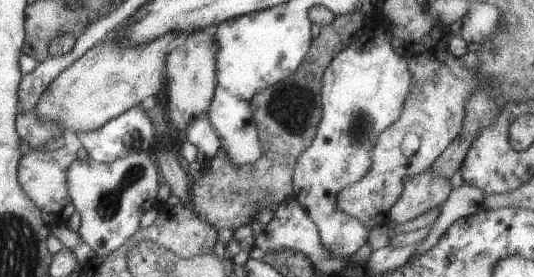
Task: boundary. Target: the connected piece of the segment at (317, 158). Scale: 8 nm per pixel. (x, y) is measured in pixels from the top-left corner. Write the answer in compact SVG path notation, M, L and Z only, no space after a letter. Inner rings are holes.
M345 45L344 48L336 54L337 57L332 57L333 65L329 65L330 69L324 69L325 93L320 93L320 97L325 97L325 117L321 116L315 139L313 139L312 143L309 144L309 147L301 153L299 160L297 160L296 171L293 172L293 195L295 199L306 209L306 212L309 213L309 217L316 223L318 232L320 233L322 246L325 246L334 254L351 256L352 253L357 251L357 249L366 242L370 230L365 224L362 224L361 220L350 216L348 213L345 213L337 207L337 195L338 193L341 193L343 189L347 188L348 185L355 184L356 181L361 180L368 173L368 170L372 165L372 150L374 149L374 144L376 143L380 133L383 132L385 128L388 128L393 121L400 116L404 101L406 100L405 95L408 95L407 89L410 89L412 76L411 71L407 71L407 63L405 63L405 59L395 57L395 55L393 55L393 51L391 51L391 47L383 51L381 47L375 47L375 45L373 45L373 47L369 47L369 45L361 45L359 49L351 49L351 47Z

